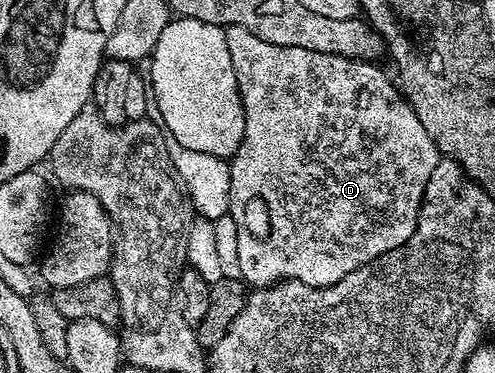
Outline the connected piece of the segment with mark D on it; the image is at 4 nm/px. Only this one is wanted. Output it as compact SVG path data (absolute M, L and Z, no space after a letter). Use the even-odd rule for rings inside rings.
M239 26L225 27L225 32L226 39L228 40L228 52L232 55L232 72L236 72L236 84L238 85L240 96L242 97L242 103L244 104L244 140L240 140L240 148L228 162L231 174L229 213L236 222L237 255L240 256L242 281L254 288L273 286L276 282L284 281L303 282L309 286L331 286L340 280L344 280L344 276L348 276L348 272L356 272L356 268L360 268L364 264L368 264L372 260L376 260L380 256L384 256L388 252L392 252L396 248L403 246L412 236L412 232L416 228L418 213L422 210L422 197L428 188L428 176L432 176L432 168L436 168L440 155L436 144L432 140L432 136L428 136L428 132L424 130L424 124L420 124L416 112L400 93L399 87L395 85L393 81L390 83L389 80L386 79L385 72L377 70L379 67L372 62L359 62L355 59L345 58L344 56L338 56L336 54L321 54L320 52L312 52L308 48L284 48L280 44L268 44L264 40L260 40L260 36L252 36L252 32L248 32L248 28L240 28ZM333 94L343 94L342 102L346 105L343 110L338 106L329 106L329 104L326 103L326 98L332 97ZM353 97L359 98L359 100L362 101L358 107L350 106L354 102Z

